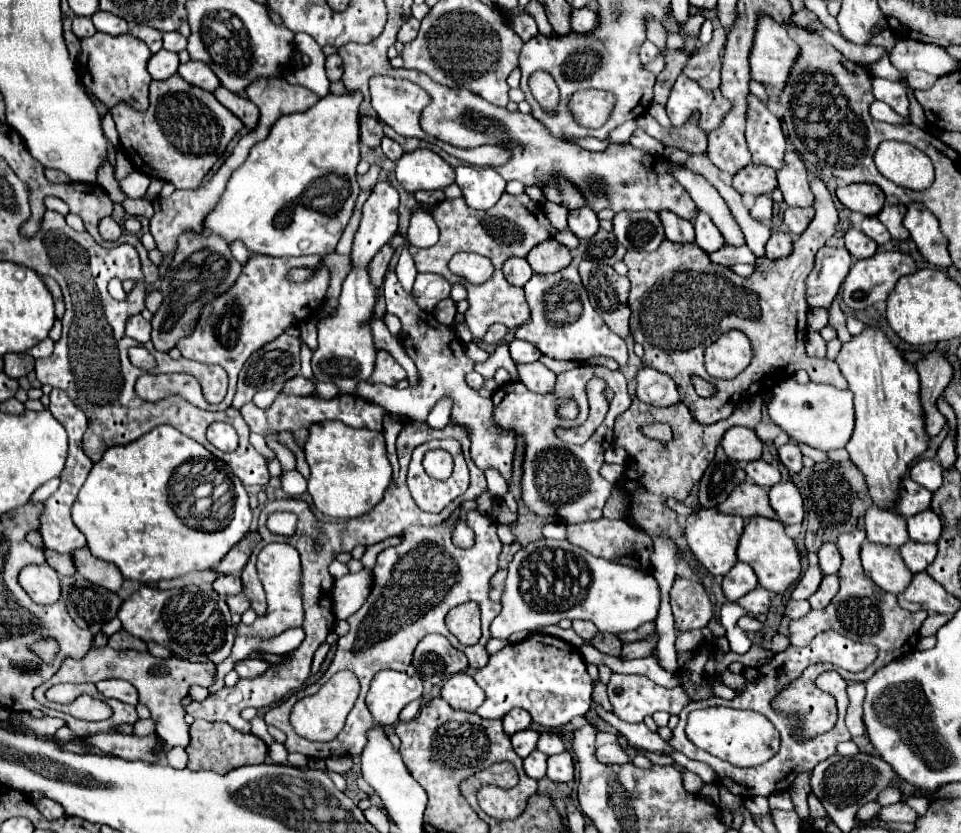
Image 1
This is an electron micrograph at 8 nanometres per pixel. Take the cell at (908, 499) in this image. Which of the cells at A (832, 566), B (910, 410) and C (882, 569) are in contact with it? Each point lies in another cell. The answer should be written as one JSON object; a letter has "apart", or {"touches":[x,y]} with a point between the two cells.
{"A":"apart","B":{"touches":[898,493]},"C":"apart"}

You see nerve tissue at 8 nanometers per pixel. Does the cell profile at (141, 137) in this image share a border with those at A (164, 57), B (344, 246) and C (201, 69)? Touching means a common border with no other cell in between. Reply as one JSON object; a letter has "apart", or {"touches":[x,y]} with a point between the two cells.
{"A":{"touches":[164,79]},"B":"apart","C":{"touches":[193,84]}}

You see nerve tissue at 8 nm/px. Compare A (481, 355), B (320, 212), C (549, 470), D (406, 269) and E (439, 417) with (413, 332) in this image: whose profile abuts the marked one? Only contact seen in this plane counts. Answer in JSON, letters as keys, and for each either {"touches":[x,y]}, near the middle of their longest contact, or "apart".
{"A":{"touches":[467,355]},"B":"apart","C":{"touches":[497,422]},"D":{"touches":[399,280]},"E":{"touches":[439,402]}}

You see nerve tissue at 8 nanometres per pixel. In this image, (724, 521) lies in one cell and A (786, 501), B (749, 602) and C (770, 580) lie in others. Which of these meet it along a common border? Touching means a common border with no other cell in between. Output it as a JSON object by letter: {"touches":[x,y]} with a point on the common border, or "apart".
{"A":"apart","B":"apart","C":{"touches":[738,542]}}

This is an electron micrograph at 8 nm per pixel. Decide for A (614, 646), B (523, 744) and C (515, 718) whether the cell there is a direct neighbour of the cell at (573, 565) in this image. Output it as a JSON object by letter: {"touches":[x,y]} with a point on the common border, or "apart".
{"A":{"touches":[607,632]},"B":"apart","C":"apart"}

